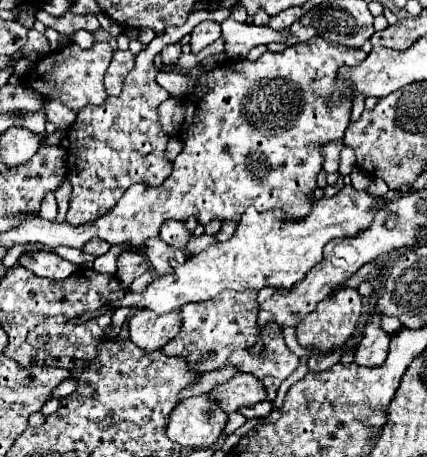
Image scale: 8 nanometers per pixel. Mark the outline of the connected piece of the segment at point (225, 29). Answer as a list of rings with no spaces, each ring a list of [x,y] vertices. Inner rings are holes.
[[[234,19],[222,23],[222,35],[226,39],[226,55],[230,59],[244,59],[248,51],[256,45],[268,45],[272,41],[284,41],[290,37],[290,31],[274,31],[268,27],[244,25]]]

